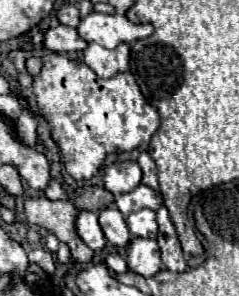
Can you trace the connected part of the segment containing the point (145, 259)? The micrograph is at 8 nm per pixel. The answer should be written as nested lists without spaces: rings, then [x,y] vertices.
[[[134,236],[126,246],[126,264],[132,272],[142,274],[146,278],[160,272],[162,260],[160,260],[160,250],[156,240]]]

